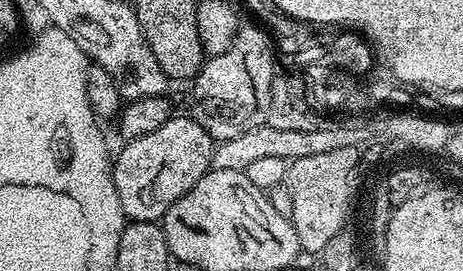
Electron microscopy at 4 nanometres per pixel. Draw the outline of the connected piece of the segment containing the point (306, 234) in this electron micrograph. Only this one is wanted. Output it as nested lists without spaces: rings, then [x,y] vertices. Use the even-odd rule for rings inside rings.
[[[354,145],[340,147],[338,151],[325,151],[322,155],[306,155],[288,166],[286,184],[294,199],[294,215],[290,218],[305,254],[323,254],[326,243],[334,235],[345,232],[348,216],[354,206],[348,202],[350,182],[360,166],[361,150]]]

